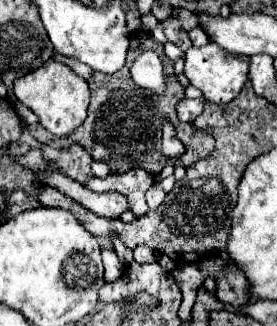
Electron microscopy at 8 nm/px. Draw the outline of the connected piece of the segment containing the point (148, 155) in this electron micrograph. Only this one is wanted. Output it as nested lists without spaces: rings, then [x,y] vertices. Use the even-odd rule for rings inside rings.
[[[133,32],[129,54],[127,54],[127,66],[111,76],[103,76],[103,74],[95,72],[93,78],[89,80],[89,88],[91,88],[89,114],[79,128],[75,128],[69,136],[59,138],[55,134],[47,132],[41,124],[33,124],[33,126],[29,126],[31,136],[35,136],[39,142],[53,146],[53,148],[61,148],[71,142],[77,142],[93,156],[93,160],[101,160],[101,162],[109,164],[111,172],[115,172],[115,174],[123,174],[131,168],[143,168],[157,176],[167,164],[171,164],[171,160],[163,158],[163,154],[161,154],[159,124],[161,124],[163,116],[167,116],[175,124],[175,100],[183,100],[185,94],[183,94],[181,84],[173,76],[173,62],[165,56],[163,44],[159,44],[151,32]],[[145,50],[155,50],[163,60],[165,78],[167,78],[167,90],[163,96],[153,96],[151,92],[141,90],[129,74],[131,64]]]

